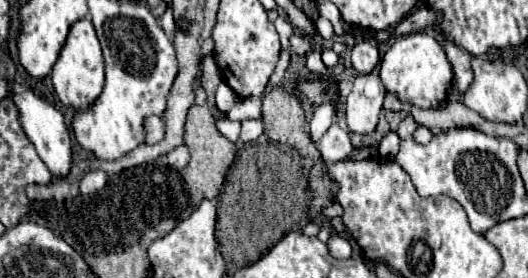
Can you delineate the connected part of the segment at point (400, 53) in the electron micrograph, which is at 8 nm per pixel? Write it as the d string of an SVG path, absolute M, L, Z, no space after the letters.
M421 31L399 37L389 51L381 59L381 81L387 93L395 93L395 97L403 103L411 103L419 109L439 109L447 103L447 95L453 85L453 67L437 43L433 33Z

